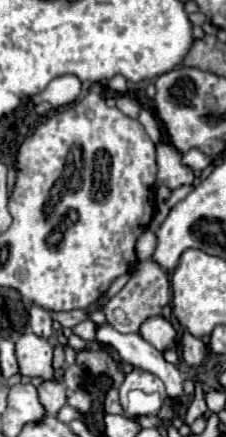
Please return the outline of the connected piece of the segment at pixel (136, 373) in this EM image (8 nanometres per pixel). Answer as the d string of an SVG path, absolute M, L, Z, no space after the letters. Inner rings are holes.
M133 369L131 373L125 375L125 381L121 383L119 387L119 399L121 399L121 405L125 407L125 399L127 399L127 393L131 389L141 389L145 393L161 393L165 397L165 385L161 383L161 379L157 379L153 373L149 371L143 371L143 369Z

